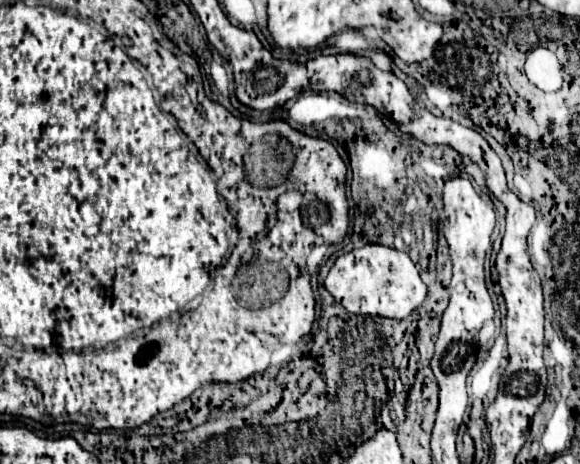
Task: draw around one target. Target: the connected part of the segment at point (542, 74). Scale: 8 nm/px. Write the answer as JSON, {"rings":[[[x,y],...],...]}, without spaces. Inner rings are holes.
{"rings":[[[545,47],[533,49],[529,53],[527,63],[525,63],[525,73],[527,73],[529,81],[533,85],[537,85],[541,91],[549,91],[549,89],[555,91],[555,87],[561,89],[561,85],[563,85],[561,63],[555,57],[555,53]]]}

